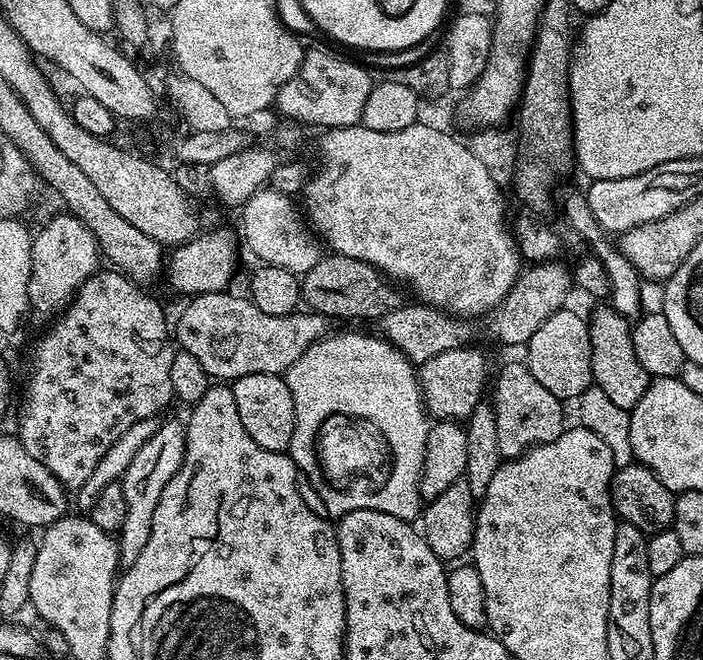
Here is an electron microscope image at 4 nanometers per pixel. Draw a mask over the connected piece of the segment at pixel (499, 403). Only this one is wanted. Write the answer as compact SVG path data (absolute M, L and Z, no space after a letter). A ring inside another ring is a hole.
M512 360L500 368L496 376L496 389L490 403L498 424L498 450L501 457L511 458L531 448L534 444L554 442L566 430L564 424L565 405L534 374L530 374L527 363Z

